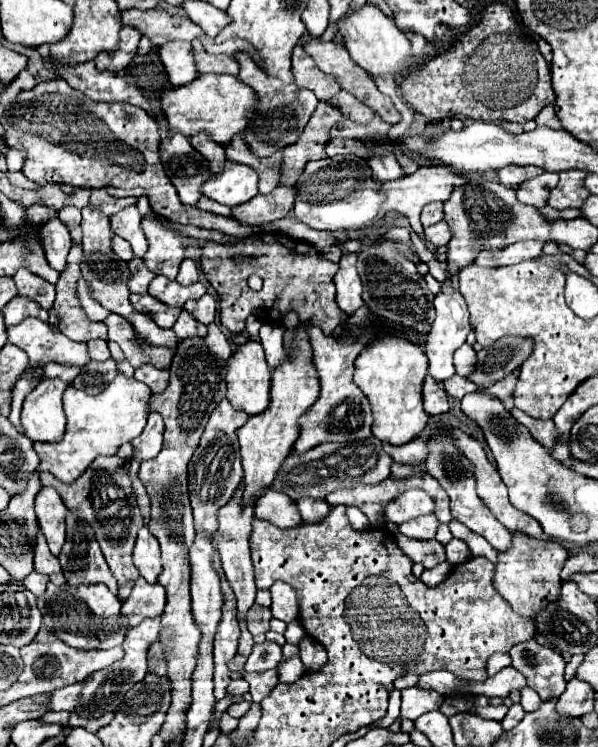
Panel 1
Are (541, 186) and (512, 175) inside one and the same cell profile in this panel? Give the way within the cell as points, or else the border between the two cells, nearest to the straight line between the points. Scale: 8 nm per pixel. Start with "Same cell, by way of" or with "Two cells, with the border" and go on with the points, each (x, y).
Two cells, with the border (516, 189), (519, 187), (519, 184), (522, 184), (524, 181), (534, 179), (535, 176), (542, 174), (544, 171)

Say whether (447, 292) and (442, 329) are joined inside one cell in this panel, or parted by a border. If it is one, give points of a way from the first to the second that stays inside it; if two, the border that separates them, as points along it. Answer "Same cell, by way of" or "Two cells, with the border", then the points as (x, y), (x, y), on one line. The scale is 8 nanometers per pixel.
Same cell, by way of (442, 310)

